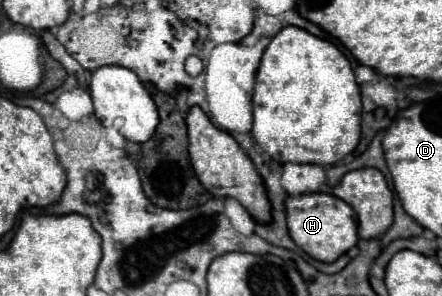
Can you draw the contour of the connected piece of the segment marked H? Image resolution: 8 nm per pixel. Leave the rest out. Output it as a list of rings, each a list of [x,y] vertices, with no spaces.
[[[310,193],[286,199],[286,219],[292,241],[306,251],[312,259],[322,263],[334,263],[340,255],[358,243],[356,213],[348,203],[330,193]]]

